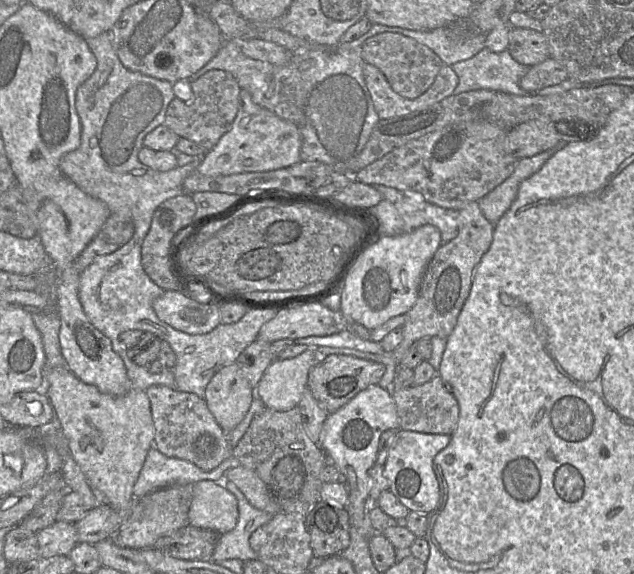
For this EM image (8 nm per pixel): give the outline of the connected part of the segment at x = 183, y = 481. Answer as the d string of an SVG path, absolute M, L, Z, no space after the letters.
M152 447L133 485L132 494L134 498L140 498L173 485L192 486L200 480L209 480L209 474L214 470L204 471L189 461L167 457Z

